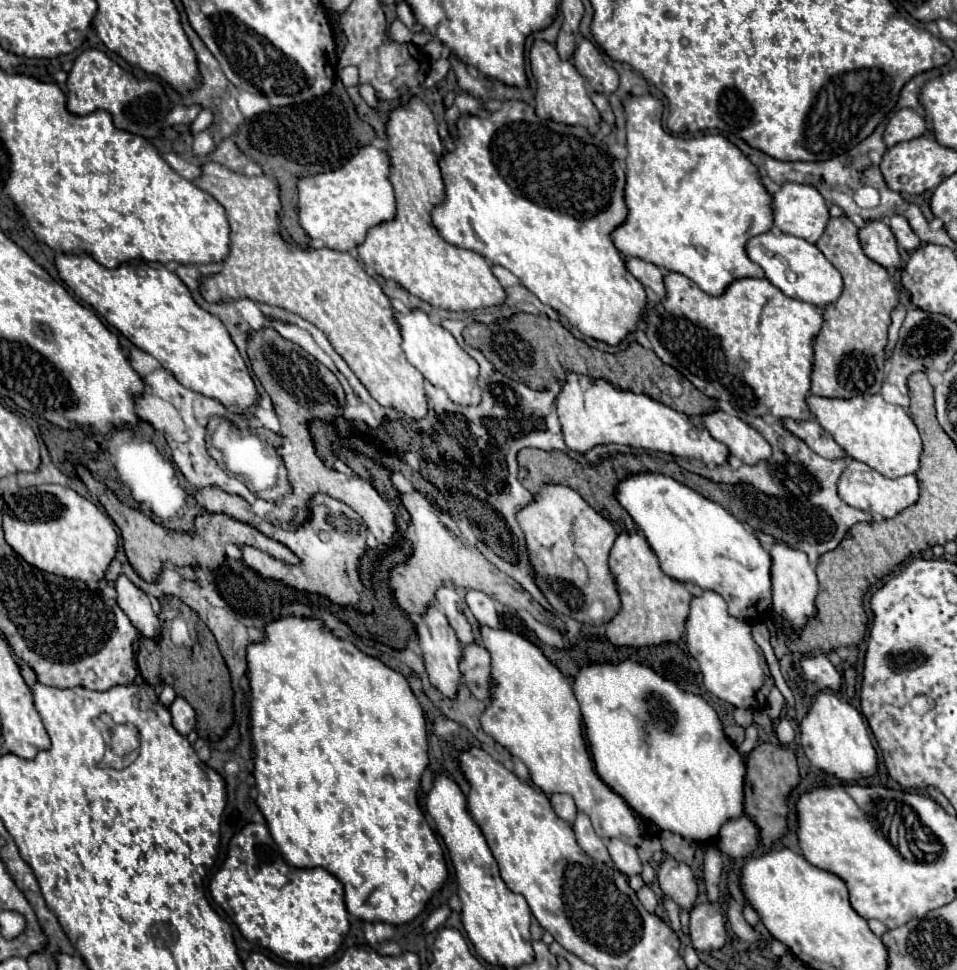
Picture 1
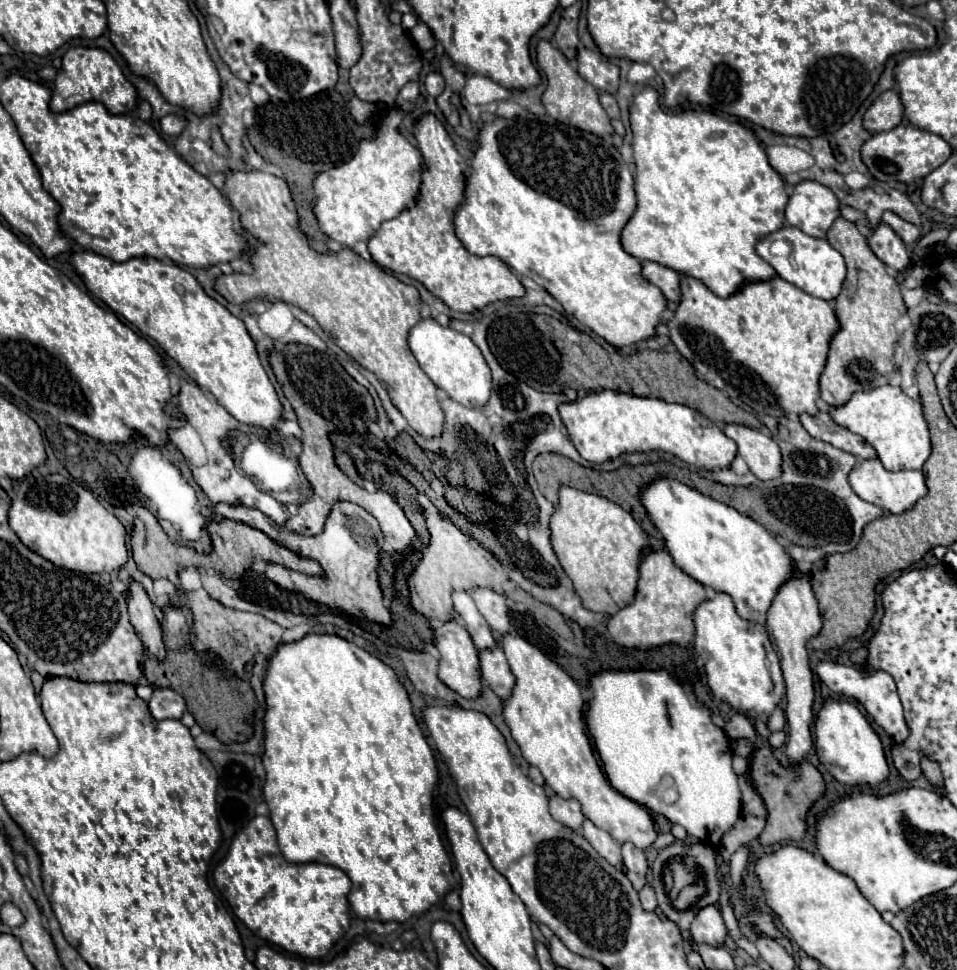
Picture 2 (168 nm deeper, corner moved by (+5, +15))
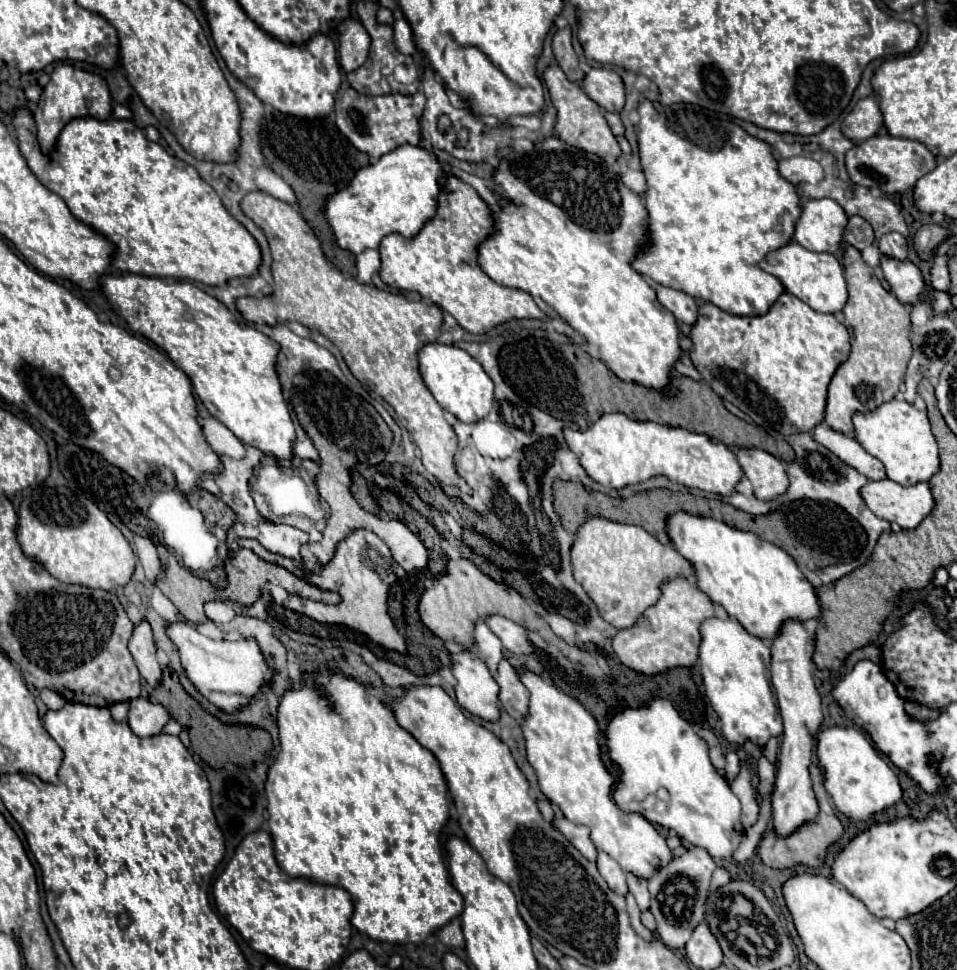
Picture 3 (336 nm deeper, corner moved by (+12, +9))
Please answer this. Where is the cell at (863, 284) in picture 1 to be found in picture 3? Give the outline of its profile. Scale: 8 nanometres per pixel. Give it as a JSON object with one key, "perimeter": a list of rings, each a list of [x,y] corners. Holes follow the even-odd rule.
{"perimeter":[[[846,248],[844,258],[844,276],[848,282],[848,302],[844,306],[844,326],[852,338],[850,358],[836,370],[830,388],[824,422],[846,436],[854,436],[852,416],[856,412],[872,412],[884,402],[890,402],[900,386],[904,384],[906,366],[912,356],[910,342],[910,310],[900,304],[888,290],[882,288],[874,270],[862,260],[860,250]]]}

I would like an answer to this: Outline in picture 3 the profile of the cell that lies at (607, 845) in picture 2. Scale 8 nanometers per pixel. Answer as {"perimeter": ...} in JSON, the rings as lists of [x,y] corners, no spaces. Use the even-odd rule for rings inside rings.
{"perimeter":[[[600,852],[598,854],[598,872],[602,874],[602,878],[608,882],[608,888],[614,890],[616,894],[626,896],[628,894],[628,886],[626,886],[626,874],[622,872],[622,868],[618,866],[616,860],[612,860],[608,854]]]}

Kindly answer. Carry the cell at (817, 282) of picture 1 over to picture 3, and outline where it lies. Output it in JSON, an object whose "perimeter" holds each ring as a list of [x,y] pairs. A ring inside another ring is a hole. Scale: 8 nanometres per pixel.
{"perimeter":[[[792,240],[784,248],[780,248],[776,252],[770,252],[760,262],[760,268],[766,270],[768,274],[776,276],[790,294],[794,294],[796,298],[800,298],[802,302],[806,302],[816,312],[836,314],[836,312],[840,312],[846,306],[848,292],[846,292],[844,270],[842,270],[842,264],[838,262],[838,258],[832,256],[832,254],[810,252],[810,250],[802,248],[798,242]]]}

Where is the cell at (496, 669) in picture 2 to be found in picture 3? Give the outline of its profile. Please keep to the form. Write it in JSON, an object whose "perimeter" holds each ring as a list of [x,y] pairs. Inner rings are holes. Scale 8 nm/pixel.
{"perimeter":[[[502,660],[498,666],[496,682],[500,686],[500,704],[516,720],[528,716],[528,688],[520,682],[518,672],[508,660]]]}

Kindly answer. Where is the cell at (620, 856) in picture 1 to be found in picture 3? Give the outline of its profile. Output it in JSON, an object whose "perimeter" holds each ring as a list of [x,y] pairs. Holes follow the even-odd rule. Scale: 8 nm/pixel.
{"perimeter":[[[628,874],[628,876],[626,876],[626,880],[628,880],[628,888],[630,888],[632,896],[636,898],[636,902],[638,902],[638,906],[640,906],[640,910],[642,910],[642,912],[644,912],[644,910],[648,910],[648,908],[650,908],[648,882],[646,882],[646,880],[642,880],[642,878],[636,878],[636,876],[632,876],[632,874]]]}

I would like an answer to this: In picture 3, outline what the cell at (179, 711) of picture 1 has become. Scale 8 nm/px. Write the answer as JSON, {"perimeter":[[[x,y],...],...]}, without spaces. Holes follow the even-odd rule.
{"perimeter":[[[136,698],[136,700],[130,700],[128,704],[130,704],[130,710],[128,710],[126,722],[130,730],[140,738],[160,734],[166,722],[170,720],[170,714],[166,712],[164,706],[152,704],[146,698]]]}

